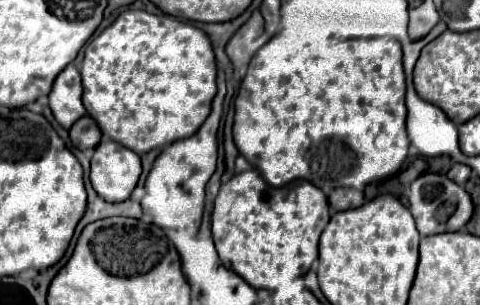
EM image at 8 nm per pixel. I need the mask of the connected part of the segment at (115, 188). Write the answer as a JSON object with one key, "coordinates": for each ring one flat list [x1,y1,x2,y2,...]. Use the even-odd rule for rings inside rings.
{"coordinates":[[102,140,92,156,90,182,106,202,124,202,130,198,142,174,140,156,130,148]]}

